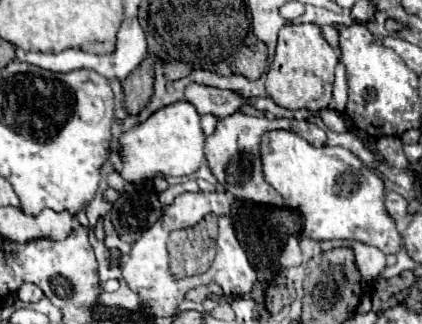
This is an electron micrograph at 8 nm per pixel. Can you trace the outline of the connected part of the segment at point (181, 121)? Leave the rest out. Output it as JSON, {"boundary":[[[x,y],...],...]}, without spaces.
{"boundary":[[[180,101],[174,105],[162,107],[148,121],[144,121],[144,123],[132,127],[128,133],[124,133],[120,137],[120,145],[122,145],[122,159],[124,159],[124,167],[122,167],[120,175],[126,181],[142,181],[142,179],[148,179],[154,175],[192,175],[204,163],[204,131],[200,125],[200,115],[198,115],[196,107],[192,107],[192,103],[188,103],[188,101]]]}

